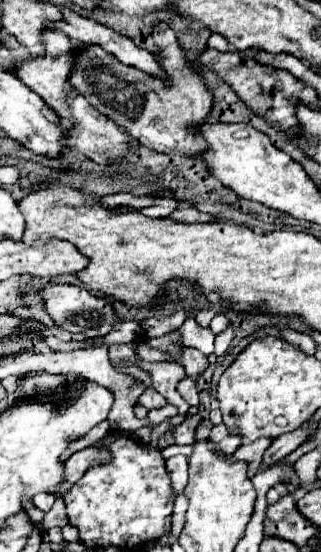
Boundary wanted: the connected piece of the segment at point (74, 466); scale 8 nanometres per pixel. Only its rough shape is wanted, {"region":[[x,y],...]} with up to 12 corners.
{"region":[[88,446],[64,466],[64,482],[74,484],[90,464],[108,460],[104,448]]}

